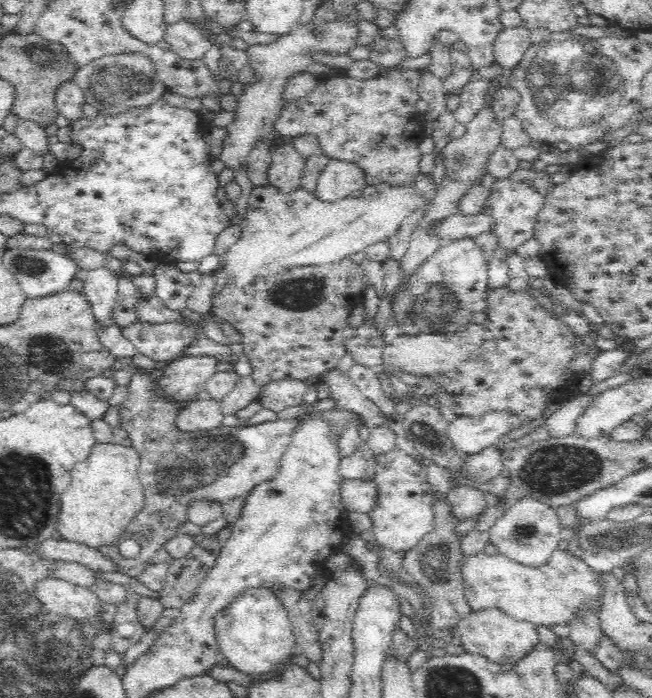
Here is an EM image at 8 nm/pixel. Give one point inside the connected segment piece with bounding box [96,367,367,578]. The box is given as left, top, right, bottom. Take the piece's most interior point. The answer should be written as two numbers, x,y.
219,463

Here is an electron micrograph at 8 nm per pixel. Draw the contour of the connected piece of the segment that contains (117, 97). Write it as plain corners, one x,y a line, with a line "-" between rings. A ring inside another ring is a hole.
127,51
98,56
92,62
77,68
72,79
84,91
86,103
96,107
98,111
114,115
126,107
146,107
157,102
167,91
161,77
150,55
140,51

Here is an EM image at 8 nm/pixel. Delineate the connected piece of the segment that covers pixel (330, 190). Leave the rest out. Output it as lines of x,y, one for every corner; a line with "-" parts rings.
330,159
317,178
317,193
322,200
348,197
351,191
363,189
366,171
357,162

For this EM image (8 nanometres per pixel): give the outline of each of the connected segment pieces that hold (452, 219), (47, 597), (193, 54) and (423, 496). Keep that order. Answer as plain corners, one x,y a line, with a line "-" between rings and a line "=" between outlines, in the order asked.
480,212
470,216
454,213
445,218
439,226
438,234
447,241
456,238
464,238
467,235
477,237
482,232
493,231
496,224
495,216
=
47,577
36,582
34,587
34,598
38,601
38,609
46,613
82,618
82,614
90,614
94,606
100,609
102,604
88,588
66,580
=
185,19
169,24
164,40
169,45
169,52
174,52
187,61
202,59
213,47
212,40
=
396,449
377,456
376,462
373,480
380,487
380,500
369,515
373,523
372,531
377,542
392,552
410,550
435,524
431,485
427,482
425,470
402,450

